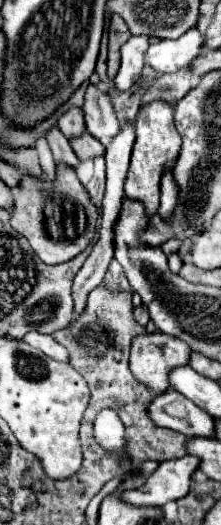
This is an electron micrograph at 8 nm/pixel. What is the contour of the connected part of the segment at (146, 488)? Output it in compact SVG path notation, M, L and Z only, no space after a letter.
M197 456L165 460L139 490L125 492L123 500L131 502L131 506L163 506L169 500L179 500L187 496L191 476L199 464L201 460Z

